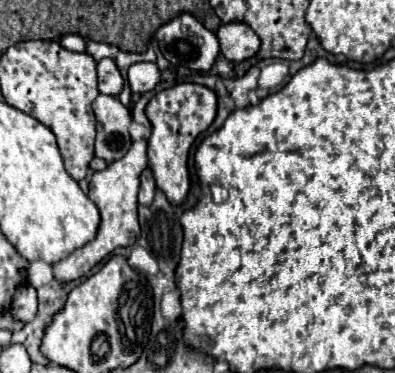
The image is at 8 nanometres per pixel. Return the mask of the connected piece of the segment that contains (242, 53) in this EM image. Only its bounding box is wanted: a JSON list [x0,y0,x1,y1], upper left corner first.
[216,20,260,62]

